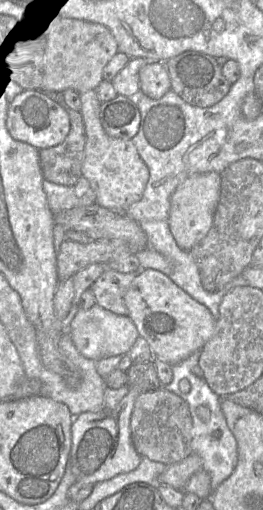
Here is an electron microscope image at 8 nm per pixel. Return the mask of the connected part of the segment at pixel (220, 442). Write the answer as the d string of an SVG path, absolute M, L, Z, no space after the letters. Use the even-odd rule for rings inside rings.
M200 350L195 351L185 360L173 365L172 381L164 388L181 397L189 406L193 421L191 429L192 452L200 456L203 462L203 470L210 475L212 493L235 470L238 460L238 445L235 436L227 426L222 412L221 397L211 390L204 377L193 374L193 368L199 366L200 355ZM182 379L187 379L190 383L188 394L179 389L179 383Z

